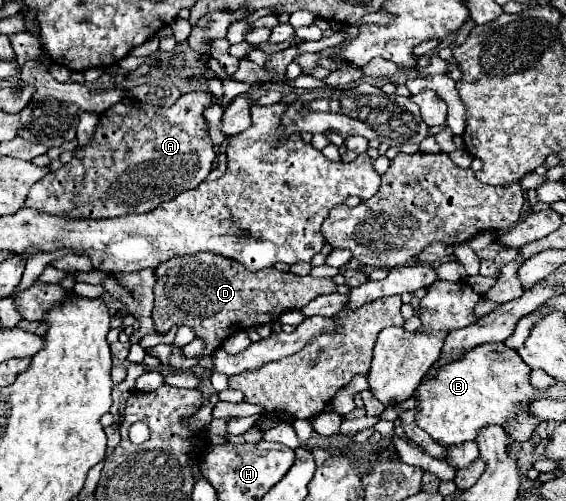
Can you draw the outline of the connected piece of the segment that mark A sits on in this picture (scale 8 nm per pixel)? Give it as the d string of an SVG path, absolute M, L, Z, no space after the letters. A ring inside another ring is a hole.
M194 91L182 95L172 107L154 107L138 99L124 99L112 105L100 115L100 123L88 147L76 147L72 161L64 163L58 171L44 175L30 189L24 207L36 211L48 211L52 215L70 219L104 219L122 217L130 213L150 213L162 201L170 201L186 189L194 189L212 171L212 139L206 131L208 121L204 109L214 103L214 95L208 91Z

